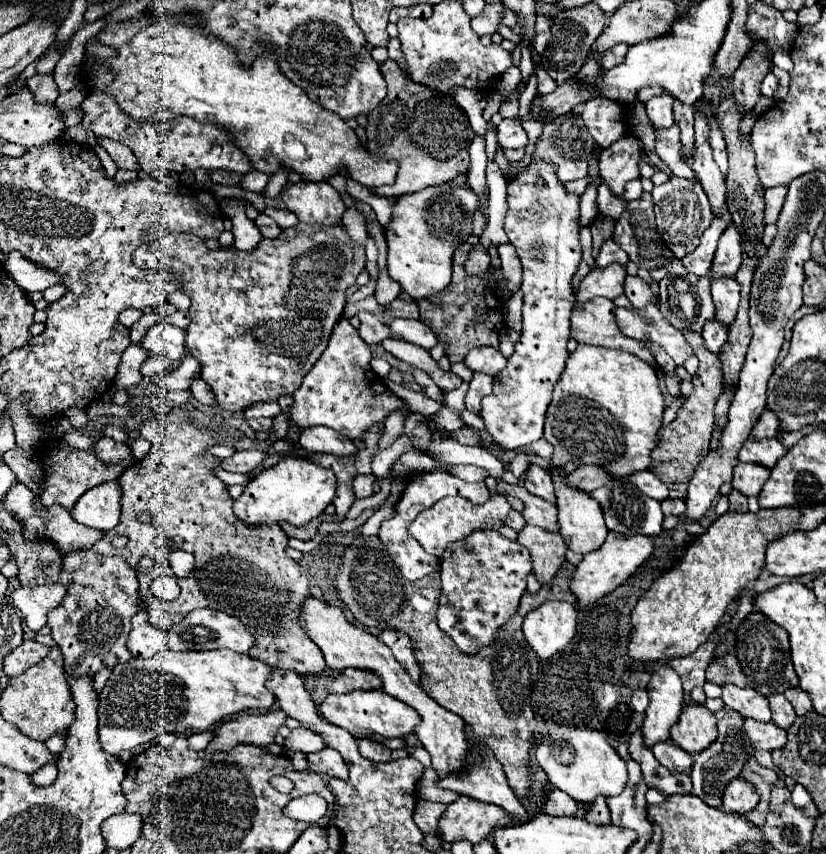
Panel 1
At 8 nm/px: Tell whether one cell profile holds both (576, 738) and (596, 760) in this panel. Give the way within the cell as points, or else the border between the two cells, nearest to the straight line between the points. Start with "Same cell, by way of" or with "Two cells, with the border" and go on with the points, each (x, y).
Same cell, by way of (583, 752)

